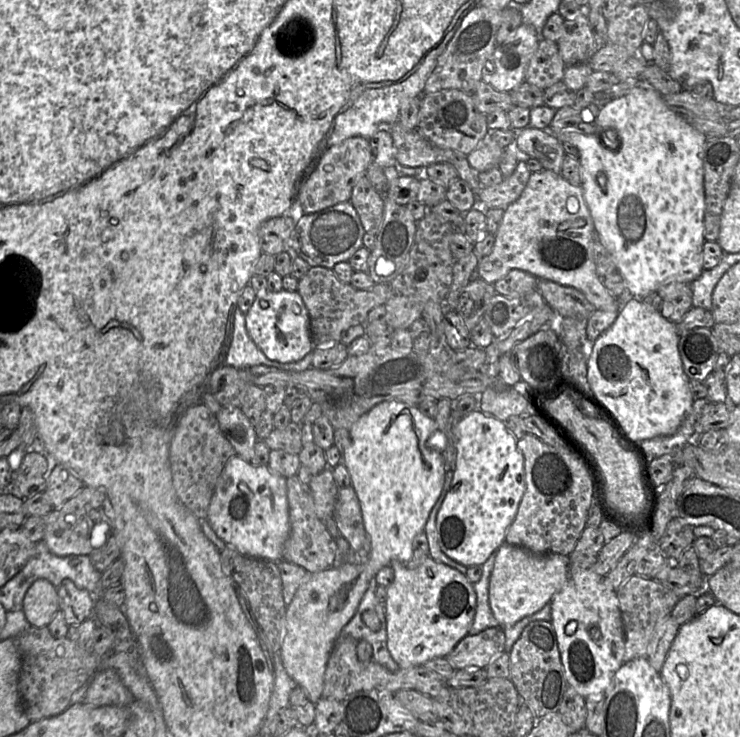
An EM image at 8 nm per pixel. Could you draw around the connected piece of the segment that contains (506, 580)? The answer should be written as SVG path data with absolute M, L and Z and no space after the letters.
M503 542L497 550L489 584L489 603L497 621L512 626L541 610L567 582L569 566L569 556L556 553L536 555Z

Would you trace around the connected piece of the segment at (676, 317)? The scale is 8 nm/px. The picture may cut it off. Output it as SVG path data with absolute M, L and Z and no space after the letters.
M672 281L662 284L657 292L663 299L661 314L671 322L679 323L693 307L691 282Z

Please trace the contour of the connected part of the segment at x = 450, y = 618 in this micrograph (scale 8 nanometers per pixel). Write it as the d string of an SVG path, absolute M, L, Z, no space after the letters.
M428 557L415 569L409 569L405 563L393 560L390 563L394 571L393 582L386 587L385 619L387 630L387 648L399 668L424 665L428 660L446 657L454 647L469 634L476 612L476 593L474 585L466 575Z

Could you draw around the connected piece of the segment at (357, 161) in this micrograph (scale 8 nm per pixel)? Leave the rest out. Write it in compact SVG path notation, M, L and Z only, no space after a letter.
M353 136L329 147L299 185L297 202L299 214L312 214L349 201L353 187L358 179L366 174L372 161L369 140L362 136Z

